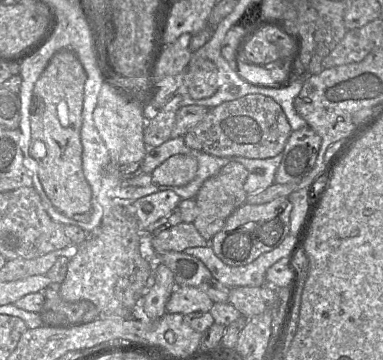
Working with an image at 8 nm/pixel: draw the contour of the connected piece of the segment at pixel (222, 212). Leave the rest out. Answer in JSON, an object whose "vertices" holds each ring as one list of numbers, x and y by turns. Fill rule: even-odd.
{"vertices":[[232,161,202,184,194,198,199,214,194,220,193,225,208,242,223,228,228,217,246,203,248,194,244,190,244,183,247,177,248,170,241,163]]}

